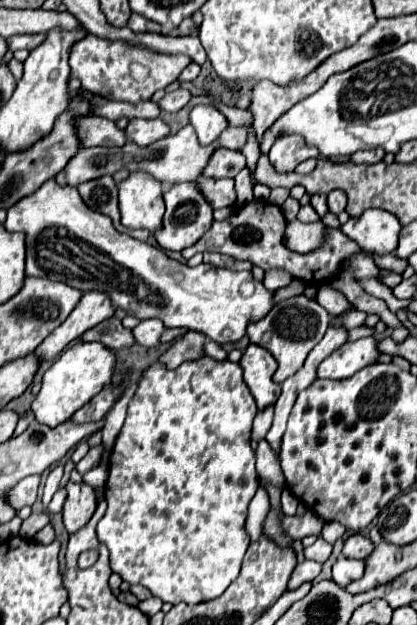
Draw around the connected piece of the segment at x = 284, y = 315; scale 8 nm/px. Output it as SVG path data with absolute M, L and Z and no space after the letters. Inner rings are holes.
M298 295L298 297L292 297L292 299L286 299L282 303L278 303L266 319L258 321L258 323L252 323L248 327L248 337L250 337L250 343L254 345L260 345L264 349L268 349L272 353L272 357L278 361L278 369L274 373L274 381L276 383L282 383L284 379L288 379L290 375L294 375L308 351L322 339L322 335L326 333L328 329L328 319L330 315L326 313L324 307L320 307L316 301L312 299L306 299L304 295Z

